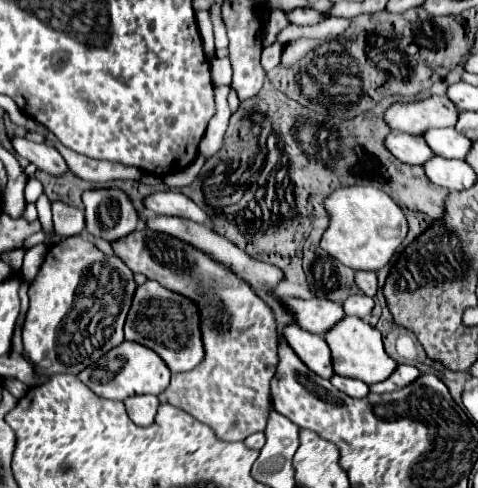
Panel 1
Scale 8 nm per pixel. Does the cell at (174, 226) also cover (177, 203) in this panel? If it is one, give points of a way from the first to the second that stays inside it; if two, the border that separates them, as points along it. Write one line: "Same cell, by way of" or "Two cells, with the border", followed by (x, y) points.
Two cells, with the border (150, 215), (186, 218), (190, 221), (198, 222), (200, 225), (206, 225), (206, 227), (209, 227), (211, 230), (215, 230)

